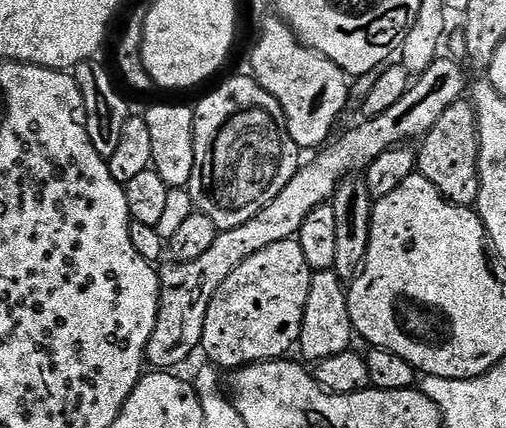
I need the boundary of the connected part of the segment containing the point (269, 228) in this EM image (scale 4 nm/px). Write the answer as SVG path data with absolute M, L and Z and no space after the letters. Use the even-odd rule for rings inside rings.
M439 57L423 74L417 75L410 89L400 96L398 103L388 108L388 112L380 112L380 116L375 118L367 117L358 128L339 133L338 142L331 141L325 148L319 149L307 166L306 163L299 165L296 176L292 176L292 180L280 188L280 196L276 196L276 200L260 208L252 220L231 230L221 231L216 236L216 244L212 244L212 248L208 248L200 260L175 262L161 267L162 296L158 299L156 328L146 349L146 361L155 371L173 371L178 368L174 366L180 365L193 350L197 351L201 347L204 320L208 304L212 304L212 296L216 296L220 284L224 284L224 280L228 280L228 276L232 276L232 272L240 268L248 256L268 248L268 244L280 244L280 240L294 238L308 212L329 203L342 179L365 171L372 160L379 158L386 150L409 143L409 138L421 139L430 131L432 124L444 116L444 108L467 93L468 81L462 75L461 68L453 62L455 59L450 58Z

